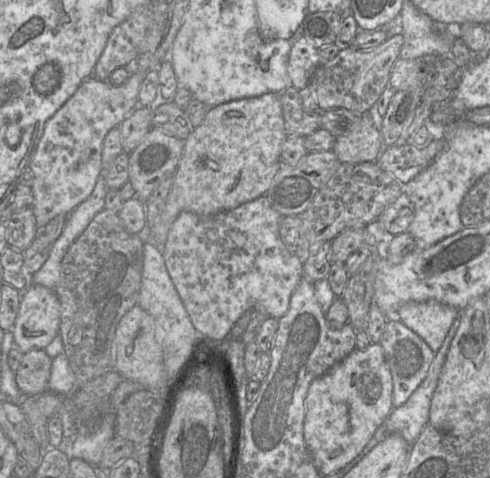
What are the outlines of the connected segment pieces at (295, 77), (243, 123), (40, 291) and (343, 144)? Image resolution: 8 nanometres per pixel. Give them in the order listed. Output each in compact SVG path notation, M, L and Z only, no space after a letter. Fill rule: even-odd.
M302 36L292 46L289 54L287 71L291 86L297 90L305 88L320 63L319 49L315 48L305 36Z
M266 93L261 96L234 100L215 107L211 107L202 124L194 128L189 137L184 142L183 155L179 162L178 168L174 174L174 181L171 187L171 191L166 200L159 223L155 224L151 229L148 229L146 222L146 231L147 235L149 236L149 241L147 242L153 242L153 244L163 247L167 240L171 226L173 225L173 223L175 222L175 220L177 219L177 217L181 212L191 212L200 216L210 216L221 212L233 210L245 203L251 202L263 195L266 195L275 175L282 166L280 161L280 155L282 145L285 141L286 136L287 131L285 128L285 121L283 117L282 104L280 101L279 93Z
M31 278L30 285L25 291L21 293L21 302L18 310L18 315L12 329L14 344L23 352L23 354L33 349L44 350L52 342L54 337L59 333L61 307L58 297L54 290L31 283Z
M376 105L362 114L361 123L349 134L336 138L333 152L341 163L375 162L384 149L382 120Z

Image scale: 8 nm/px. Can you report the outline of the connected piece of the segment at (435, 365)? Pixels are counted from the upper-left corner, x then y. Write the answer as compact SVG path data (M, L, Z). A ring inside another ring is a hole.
M461 313L453 321L440 349L430 365L428 374L422 383L401 406L393 408L385 420L388 434L401 435L408 444L413 445L423 428L429 423L430 404L437 387L449 346L462 320Z

